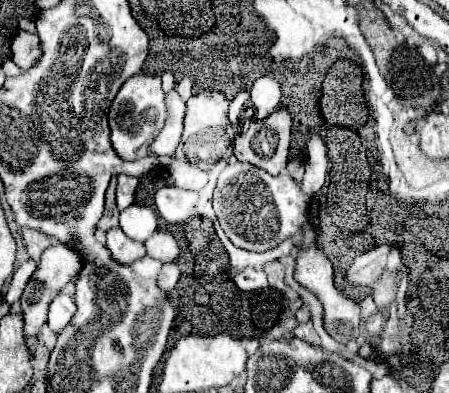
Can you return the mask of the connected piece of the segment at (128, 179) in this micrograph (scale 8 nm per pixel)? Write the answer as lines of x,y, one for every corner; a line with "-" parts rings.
120,174
120,176
118,176
116,202
118,202
118,208
120,208
120,210
128,208
128,206
134,202
136,186
138,186
138,178
132,178
132,176
126,176
126,174

